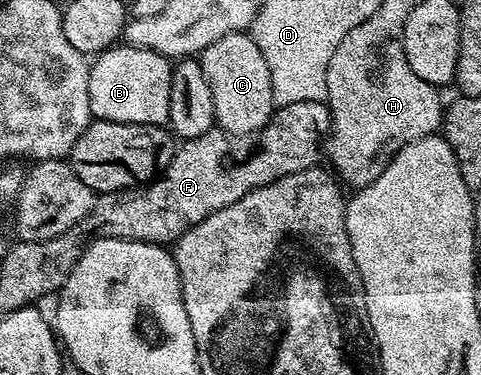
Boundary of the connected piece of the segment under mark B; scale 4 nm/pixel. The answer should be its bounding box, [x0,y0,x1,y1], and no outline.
[89,45,174,125]

